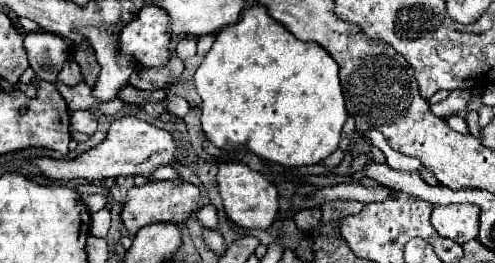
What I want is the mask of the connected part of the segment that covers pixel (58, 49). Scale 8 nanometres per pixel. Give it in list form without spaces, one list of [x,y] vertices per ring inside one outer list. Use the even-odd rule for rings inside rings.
[[[49,32],[25,34],[25,50],[35,76],[43,82],[57,82],[57,74],[69,60],[69,44],[63,36]]]

